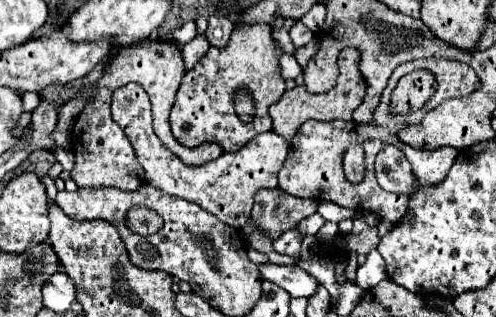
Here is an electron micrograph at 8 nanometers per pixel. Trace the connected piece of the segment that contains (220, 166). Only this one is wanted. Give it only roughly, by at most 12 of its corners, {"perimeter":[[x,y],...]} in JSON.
{"perimeter":[[137,83],[113,93],[111,115],[145,181],[241,229],[253,195],[277,187],[289,151],[255,135],[235,153],[189,167],[153,133]]}

